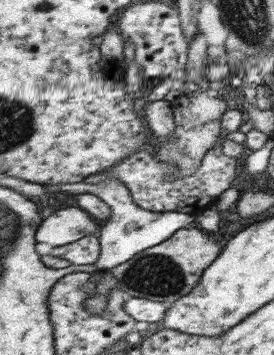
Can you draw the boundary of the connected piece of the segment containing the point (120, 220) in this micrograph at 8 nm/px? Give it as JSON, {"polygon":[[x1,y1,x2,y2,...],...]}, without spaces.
{"polygon":[[114,177,112,179,105,179,102,183,96,183,96,185,88,185,88,183,83,182,68,183,66,185,48,186,47,190,50,195,56,192,64,192,70,196,93,193,101,197,112,208,112,217,101,224,101,228,97,233,101,241,101,254,99,260,95,263,97,271,111,271,115,267,130,261,138,253,146,251,146,249,150,249,150,247,154,247,158,243,162,243,176,230,182,229,197,220,196,216,186,213,174,211,154,212,138,207,134,203,130,188,126,186,126,183,122,183,120,179,114,179]]}

